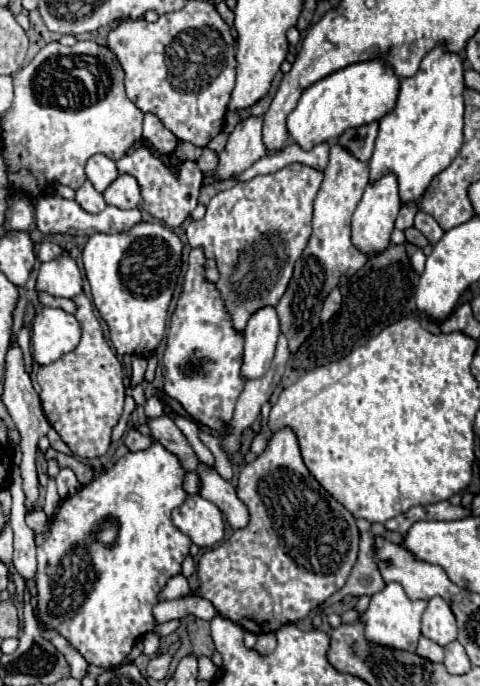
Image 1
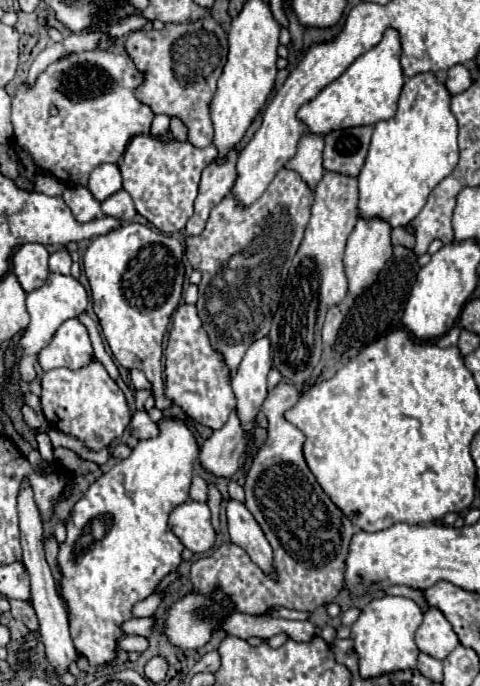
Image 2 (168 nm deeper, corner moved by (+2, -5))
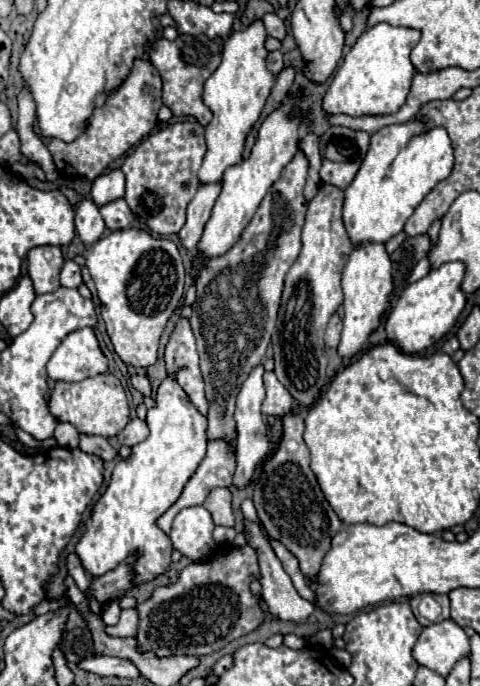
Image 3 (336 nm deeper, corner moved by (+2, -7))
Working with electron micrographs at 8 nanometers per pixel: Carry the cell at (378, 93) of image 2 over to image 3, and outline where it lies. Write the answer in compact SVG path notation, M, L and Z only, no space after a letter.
M391 24L369 26L357 42L351 46L341 68L337 70L325 98L323 110L329 114L393 114L397 112L409 94L415 66L411 64L411 48L419 42L421 32L413 28L397 28Z

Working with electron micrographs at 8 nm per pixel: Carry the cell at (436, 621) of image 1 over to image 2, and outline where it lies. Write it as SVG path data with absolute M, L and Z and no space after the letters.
M429 608L425 612L423 624L419 626L415 634L415 642L421 652L437 660L443 660L459 644L457 634L453 632L451 624L445 620L443 612L437 608Z

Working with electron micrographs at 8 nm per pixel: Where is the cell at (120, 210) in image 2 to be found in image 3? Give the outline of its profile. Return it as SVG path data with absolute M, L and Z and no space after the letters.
M123 198L101 206L101 216L103 216L105 226L109 230L129 228L133 224L133 220L135 220L135 216L131 214L131 210L129 210L129 206L127 206L127 202Z

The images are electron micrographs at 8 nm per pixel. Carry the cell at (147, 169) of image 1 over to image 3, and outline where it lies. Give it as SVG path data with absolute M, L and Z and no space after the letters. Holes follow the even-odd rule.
M177 122L169 124L157 132L151 132L123 162L123 172L127 178L125 200L131 212L143 220L153 232L161 236L177 234L185 224L185 208L197 192L199 164L205 156L205 136L203 126L197 122ZM199 128L199 130L197 130ZM199 132L199 134L197 134ZM199 136L199 150L197 150Z

